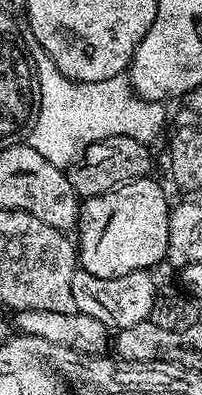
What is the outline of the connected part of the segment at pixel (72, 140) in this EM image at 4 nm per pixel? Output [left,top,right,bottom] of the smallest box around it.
[23,33,166,168]

